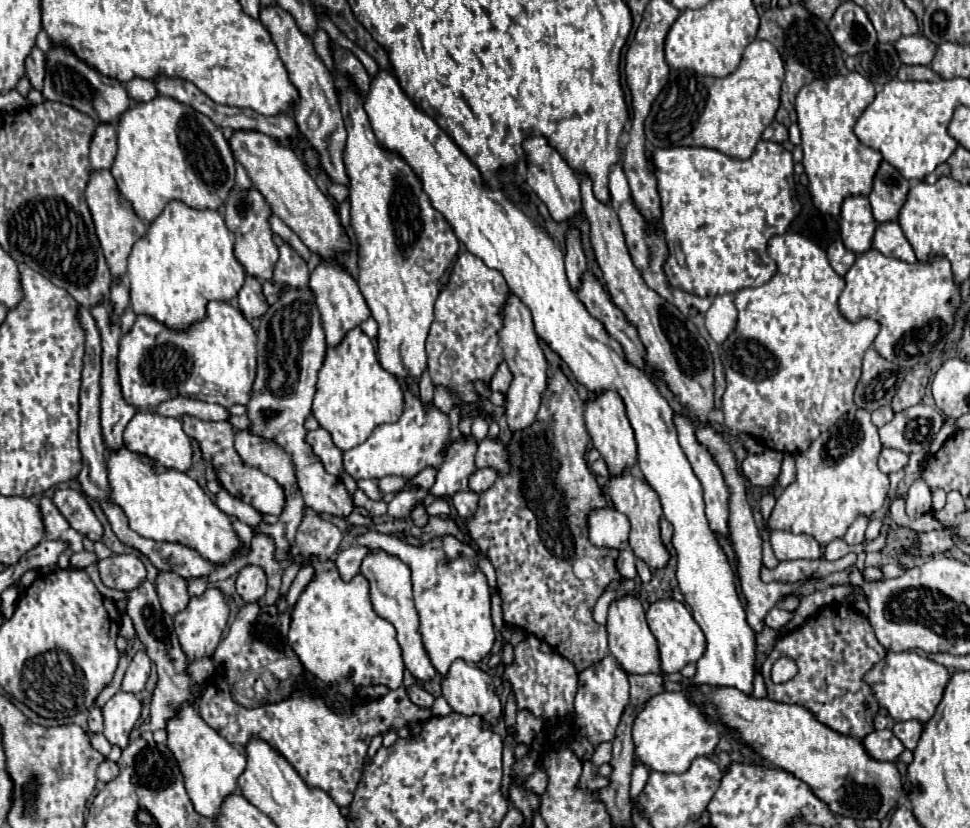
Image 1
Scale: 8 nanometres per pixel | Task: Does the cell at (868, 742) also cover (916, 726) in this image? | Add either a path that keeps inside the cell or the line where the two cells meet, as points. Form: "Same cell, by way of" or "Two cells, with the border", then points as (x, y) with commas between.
Two cells, with the border (890, 727), (892, 733), (896, 735), (898, 739), (900, 739), (905, 749)

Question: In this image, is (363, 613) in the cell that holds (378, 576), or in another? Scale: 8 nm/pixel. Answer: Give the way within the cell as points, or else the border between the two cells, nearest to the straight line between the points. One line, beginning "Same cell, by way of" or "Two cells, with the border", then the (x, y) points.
Two cells, with the border (360, 572), (369, 582), (369, 592), (374, 611), (382, 619), (385, 619), (394, 626), (395, 634), (397, 634), (397, 640), (402, 650), (405, 668)

